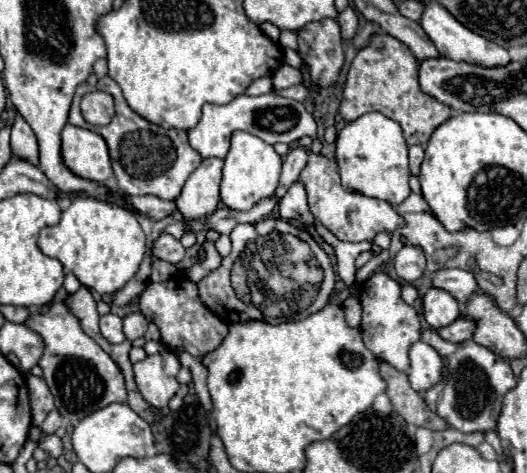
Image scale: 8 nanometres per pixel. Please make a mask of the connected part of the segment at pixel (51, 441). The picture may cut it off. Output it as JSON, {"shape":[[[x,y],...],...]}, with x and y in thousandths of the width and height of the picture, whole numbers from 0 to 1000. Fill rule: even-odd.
{"shape":[[[65,899],[57,911],[57,928],[72,937],[72,945],[87,949],[99,966],[114,966],[118,962],[118,928],[110,920],[80,920],[76,907]]]}

